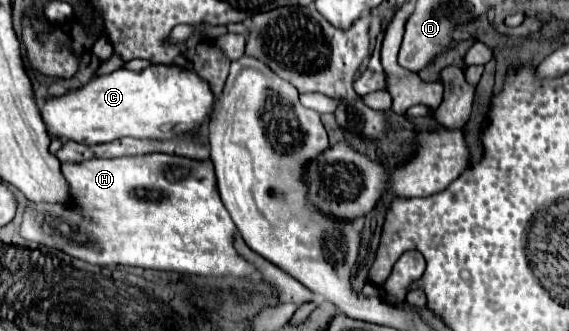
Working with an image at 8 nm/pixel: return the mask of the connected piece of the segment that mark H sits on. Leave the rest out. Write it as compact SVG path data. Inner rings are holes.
M149 153L137 157L127 155L115 159L91 157L81 163L61 163L61 173L69 185L69 193L77 209L69 210L59 203L29 203L27 217L23 217L21 223L23 239L37 241L93 265L133 265L195 275L235 277L253 277L257 273L255 267L249 261L241 259L233 249L237 229L217 193L217 179L211 161L193 161L187 157L165 153ZM66 214L73 219L66 220Z

